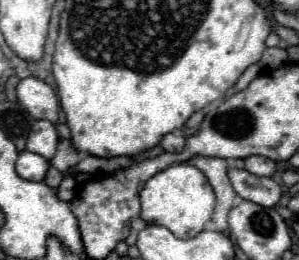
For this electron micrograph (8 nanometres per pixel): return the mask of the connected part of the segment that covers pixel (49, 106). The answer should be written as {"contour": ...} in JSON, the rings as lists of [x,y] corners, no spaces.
{"contour":[[[24,78],[16,86],[16,96],[20,106],[34,118],[34,120],[50,120],[52,124],[58,122],[58,98],[54,90],[38,80],[38,78]]]}

